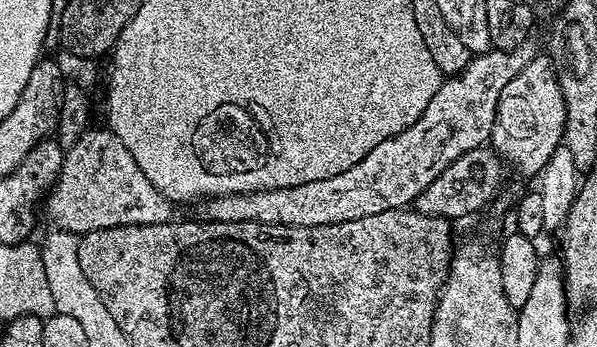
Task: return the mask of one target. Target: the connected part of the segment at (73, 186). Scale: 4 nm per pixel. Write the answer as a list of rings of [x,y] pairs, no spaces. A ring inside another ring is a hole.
[[[88,127],[77,141],[67,146],[62,163],[62,171],[58,175],[56,184],[46,194],[46,209],[48,205],[48,217],[53,221],[57,230],[83,235],[90,231],[102,231],[110,227],[122,227],[123,225],[157,225],[173,220],[173,202],[169,201],[150,179],[144,174],[145,166],[134,163],[134,155],[126,151],[126,143],[118,139],[111,129],[101,127],[94,129]]]

